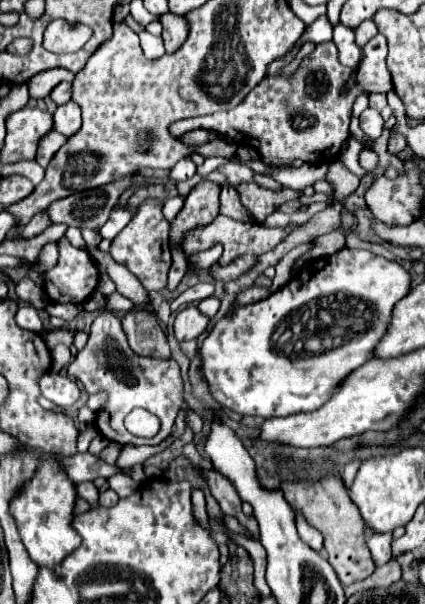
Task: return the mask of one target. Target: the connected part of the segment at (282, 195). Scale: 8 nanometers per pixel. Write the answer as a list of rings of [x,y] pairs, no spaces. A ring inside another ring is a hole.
[[[242,182],[236,186],[240,202],[250,210],[250,214],[262,224],[268,214],[272,214],[280,204],[294,200],[298,196],[298,190],[280,188],[280,190],[268,190],[258,186],[256,182]]]

